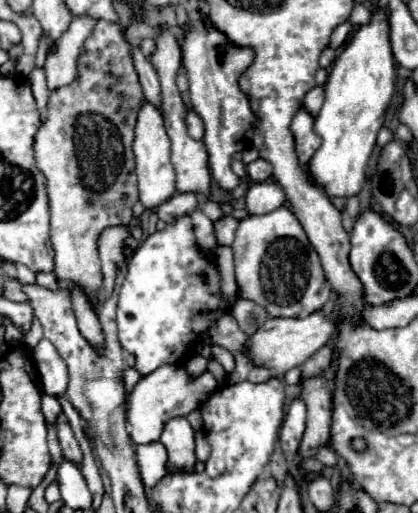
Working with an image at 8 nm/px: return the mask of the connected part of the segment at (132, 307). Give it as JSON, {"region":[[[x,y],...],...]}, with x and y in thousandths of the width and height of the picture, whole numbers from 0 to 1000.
{"region":[[[431,423],[421,435],[397,439],[392,450],[373,450],[349,470],[335,474],[335,481],[321,489],[306,532],[292,552],[287,575],[282,575],[282,657],[292,676],[325,692],[325,719],[344,731],[364,727],[368,719],[416,708],[431,712],[450,700],[445,684],[455,673],[478,665],[478,653],[498,641],[498,634],[536,614],[545,602],[545,591],[526,579],[526,528],[522,517],[507,513],[507,505],[493,505],[464,466],[464,446],[455,435],[455,423]]]}

